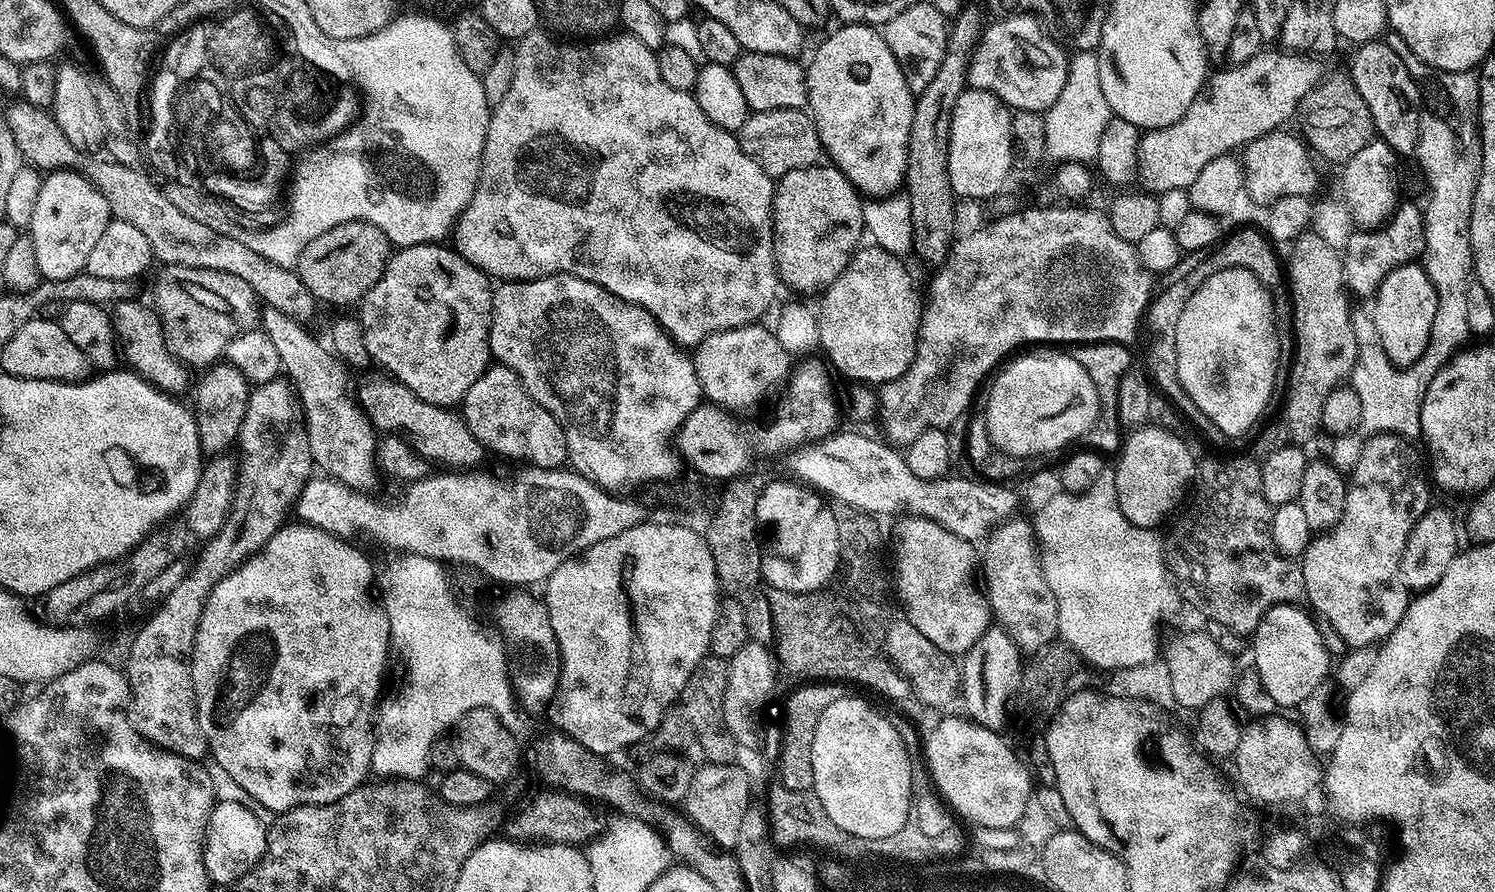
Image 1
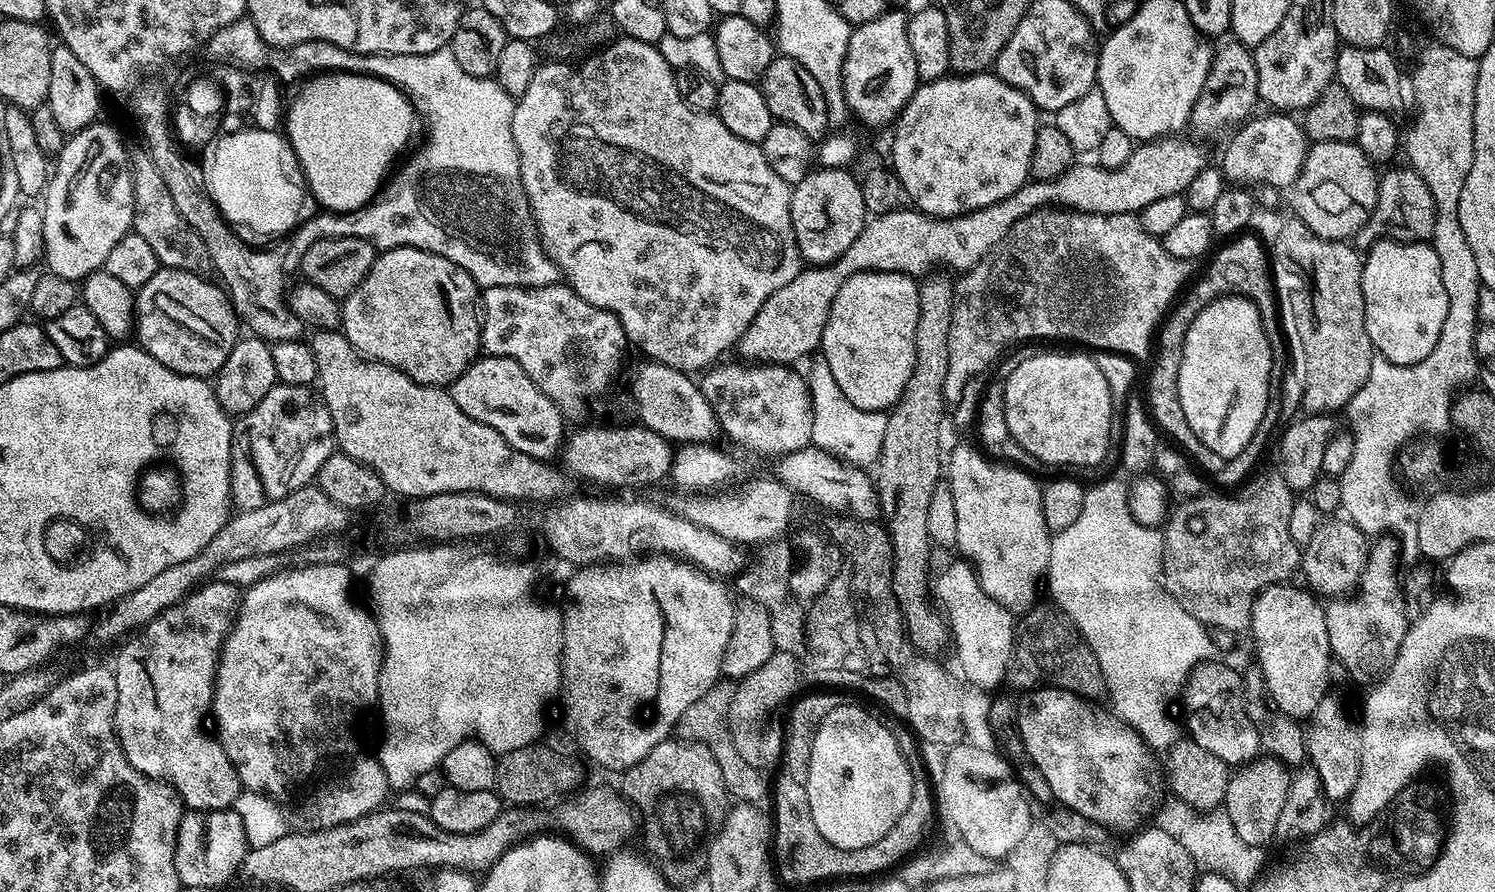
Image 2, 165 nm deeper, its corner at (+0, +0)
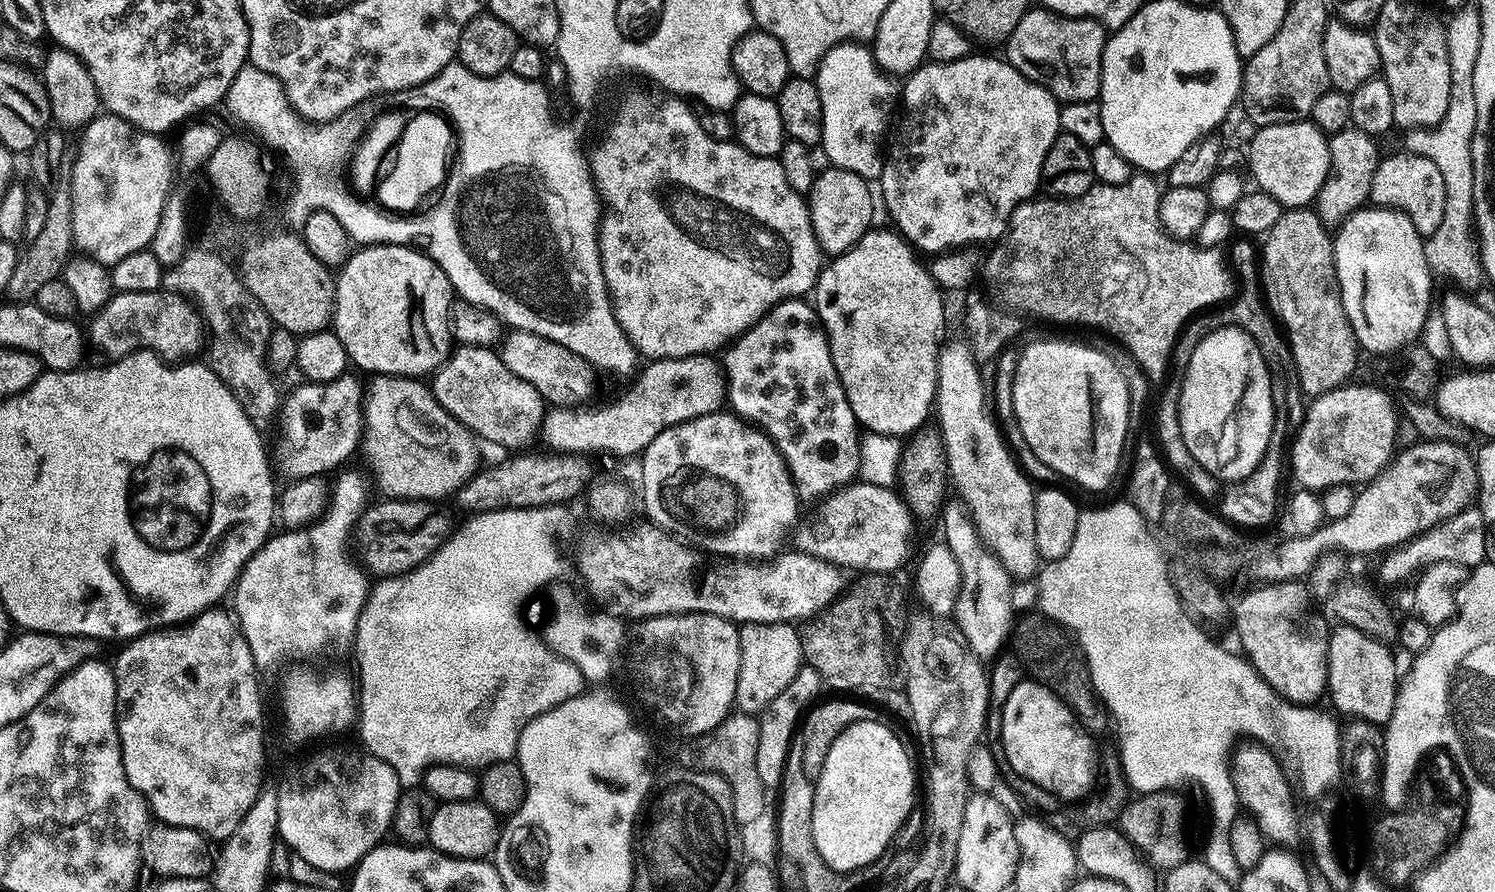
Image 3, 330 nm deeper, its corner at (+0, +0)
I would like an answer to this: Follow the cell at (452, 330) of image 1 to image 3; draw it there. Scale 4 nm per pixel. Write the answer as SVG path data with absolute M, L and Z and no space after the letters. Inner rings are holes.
M370 244L353 251L352 255L348 257L347 263L344 264L342 271L335 277L335 282L336 310L331 327L342 342L349 361L353 365L357 364L362 371L368 372L367 374L424 378L424 375L427 377L429 374L435 373L436 369L441 368L450 359L450 353L454 348L451 322L452 306L454 303L452 283L450 282L450 278L446 278L446 274L441 270L440 266L435 264L429 256L425 256L423 252L406 244Z

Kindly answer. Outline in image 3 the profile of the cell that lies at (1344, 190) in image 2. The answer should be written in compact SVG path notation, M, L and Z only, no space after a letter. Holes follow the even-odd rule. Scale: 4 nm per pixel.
M1349 126L1343 128L1340 132L1331 133L1328 142L1328 149L1330 150L1330 170L1328 171L1326 182L1320 187L1320 193L1316 195L1314 201L1314 210L1320 215L1320 221L1325 226L1339 226L1343 224L1349 214L1358 211L1358 209L1365 207L1369 203L1370 186L1374 182L1374 170L1378 170L1382 159L1382 152L1376 149L1376 144L1377 141L1373 137L1367 136L1355 126Z

